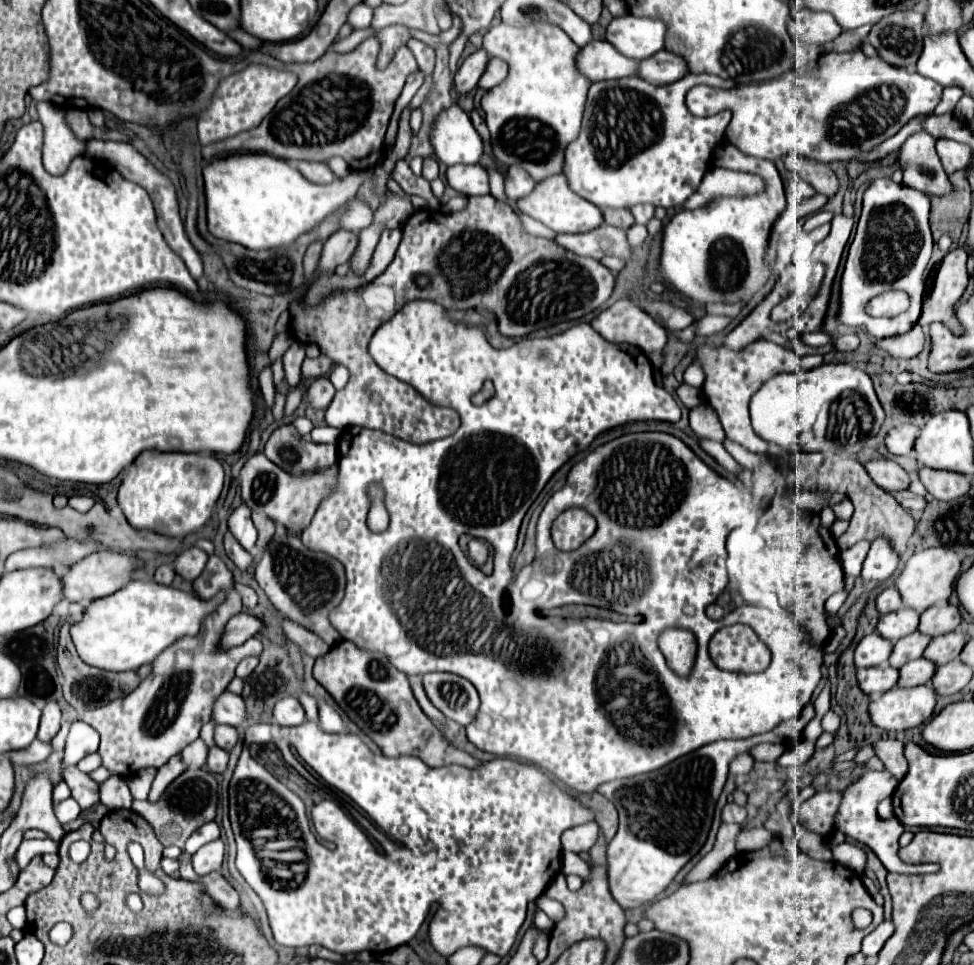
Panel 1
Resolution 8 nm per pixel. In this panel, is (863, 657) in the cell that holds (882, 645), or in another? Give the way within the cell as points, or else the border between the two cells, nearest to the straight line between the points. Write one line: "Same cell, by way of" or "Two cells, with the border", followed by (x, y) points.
Same cell, by way of (867, 662)

